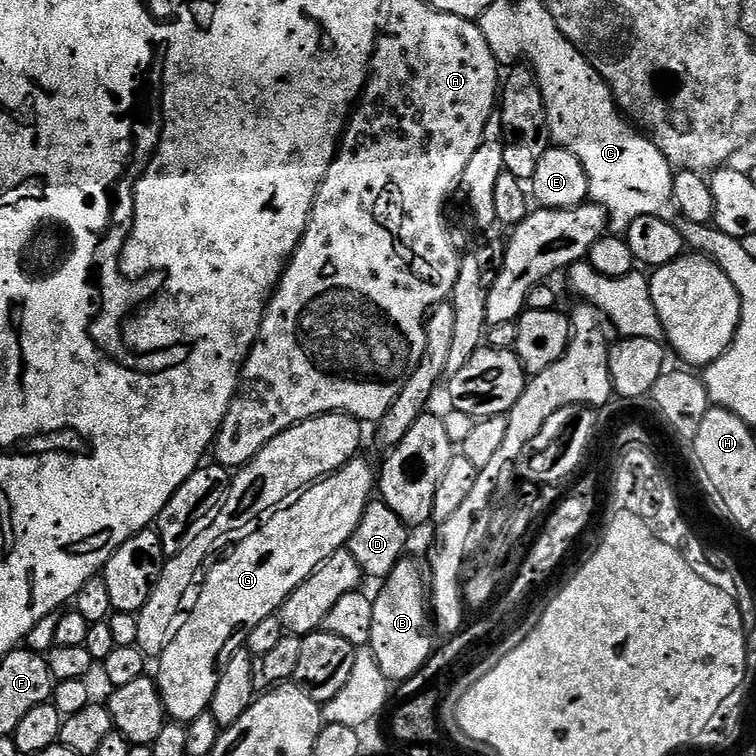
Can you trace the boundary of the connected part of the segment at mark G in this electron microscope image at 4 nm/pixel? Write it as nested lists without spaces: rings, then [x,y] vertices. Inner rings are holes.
[[[363,458],[351,460],[341,466],[340,471],[305,488],[287,506],[275,509],[267,518],[261,519],[251,531],[244,534],[249,536],[239,537],[241,540],[233,546],[232,552],[226,553],[217,564],[207,565],[202,576],[204,592],[196,596],[196,616],[190,617],[188,624],[181,628],[179,625],[173,631],[166,650],[158,658],[160,673],[155,673],[154,676],[156,683],[160,685],[164,711],[173,721],[191,722],[211,709],[214,690],[220,677],[222,657],[229,651],[228,643],[232,640],[233,649],[245,647],[248,632],[254,630],[254,626],[258,626],[262,618],[277,615],[286,598],[294,594],[294,590],[302,586],[302,582],[306,582],[310,574],[314,574],[316,567],[326,562],[326,558],[333,556],[339,548],[347,545],[358,522],[362,522],[362,514],[369,500],[373,499],[377,484],[378,472],[375,467],[372,469]]]

